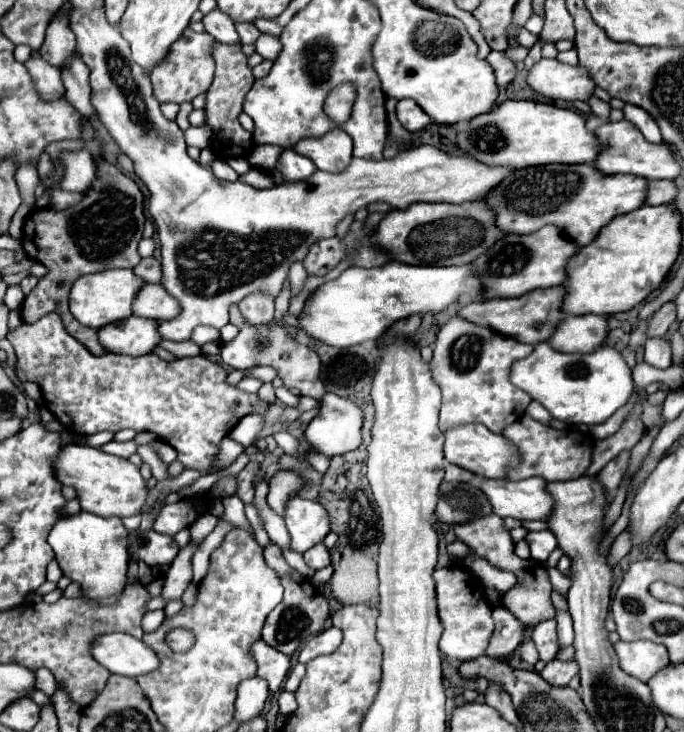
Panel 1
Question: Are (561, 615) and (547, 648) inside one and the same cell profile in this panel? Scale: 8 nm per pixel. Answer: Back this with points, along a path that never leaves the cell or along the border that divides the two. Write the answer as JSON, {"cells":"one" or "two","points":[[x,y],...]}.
{"cells":"two","points":[[555,618],[557,622],[559,649]]}

